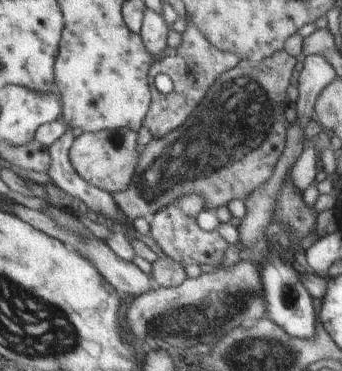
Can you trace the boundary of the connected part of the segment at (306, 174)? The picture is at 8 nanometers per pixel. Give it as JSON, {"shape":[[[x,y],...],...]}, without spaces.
{"shape":[[[305,138],[302,153],[289,170],[289,179],[298,193],[304,192],[310,184],[314,184],[318,172],[316,167],[320,165],[319,154],[313,149],[315,139]]]}

